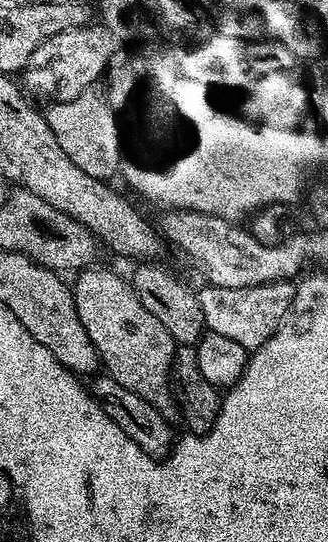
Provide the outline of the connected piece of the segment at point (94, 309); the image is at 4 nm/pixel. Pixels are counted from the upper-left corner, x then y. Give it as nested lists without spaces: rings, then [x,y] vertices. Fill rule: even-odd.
[[[98,266],[82,271],[72,281],[71,287],[75,298],[75,310],[87,338],[97,351],[98,361],[103,365],[107,376],[119,386],[133,391],[140,398],[146,399],[170,422],[178,419],[177,402],[171,387],[173,374],[173,356],[178,350],[177,341],[167,334],[167,326],[155,318],[139,302],[132,283],[113,272],[104,272]]]

